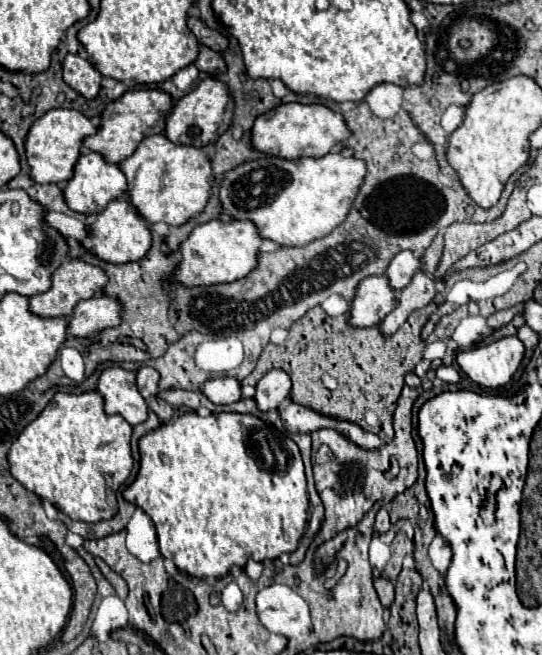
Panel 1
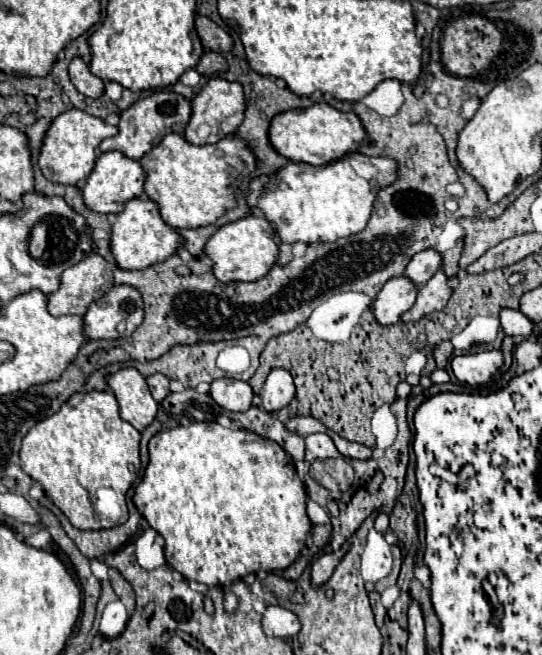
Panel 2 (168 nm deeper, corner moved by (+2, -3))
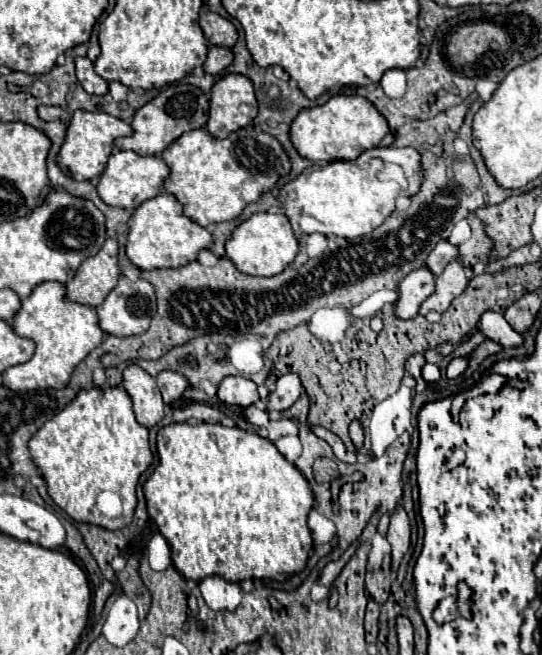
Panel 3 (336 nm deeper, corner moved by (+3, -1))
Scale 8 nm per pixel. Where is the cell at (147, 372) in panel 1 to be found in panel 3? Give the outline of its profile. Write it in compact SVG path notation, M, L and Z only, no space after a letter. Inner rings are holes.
M161 371L157 375L157 387L163 395L163 401L173 403L185 393L185 389L189 387L189 381L175 371Z

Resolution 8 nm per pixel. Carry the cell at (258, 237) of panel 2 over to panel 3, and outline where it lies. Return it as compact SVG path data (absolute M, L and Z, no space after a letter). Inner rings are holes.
M255 213L251 219L241 223L233 237L227 241L227 257L235 263L241 273L273 277L279 275L299 253L299 239L295 237L291 223L285 213Z

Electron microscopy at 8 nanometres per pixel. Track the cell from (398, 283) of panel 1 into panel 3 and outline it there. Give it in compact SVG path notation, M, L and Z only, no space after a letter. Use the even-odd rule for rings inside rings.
M449 241L447 243L437 243L437 247L431 251L425 267L431 269L435 275L439 275L457 257L459 257L459 249L455 245L451 245Z

